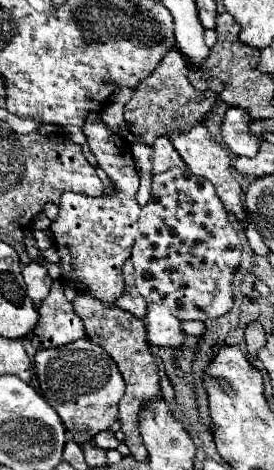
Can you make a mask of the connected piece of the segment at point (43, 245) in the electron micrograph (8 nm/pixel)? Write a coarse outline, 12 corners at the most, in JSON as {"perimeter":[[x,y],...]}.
{"perimeter":[[47,230],[33,232],[39,252],[53,246],[53,236]]}

